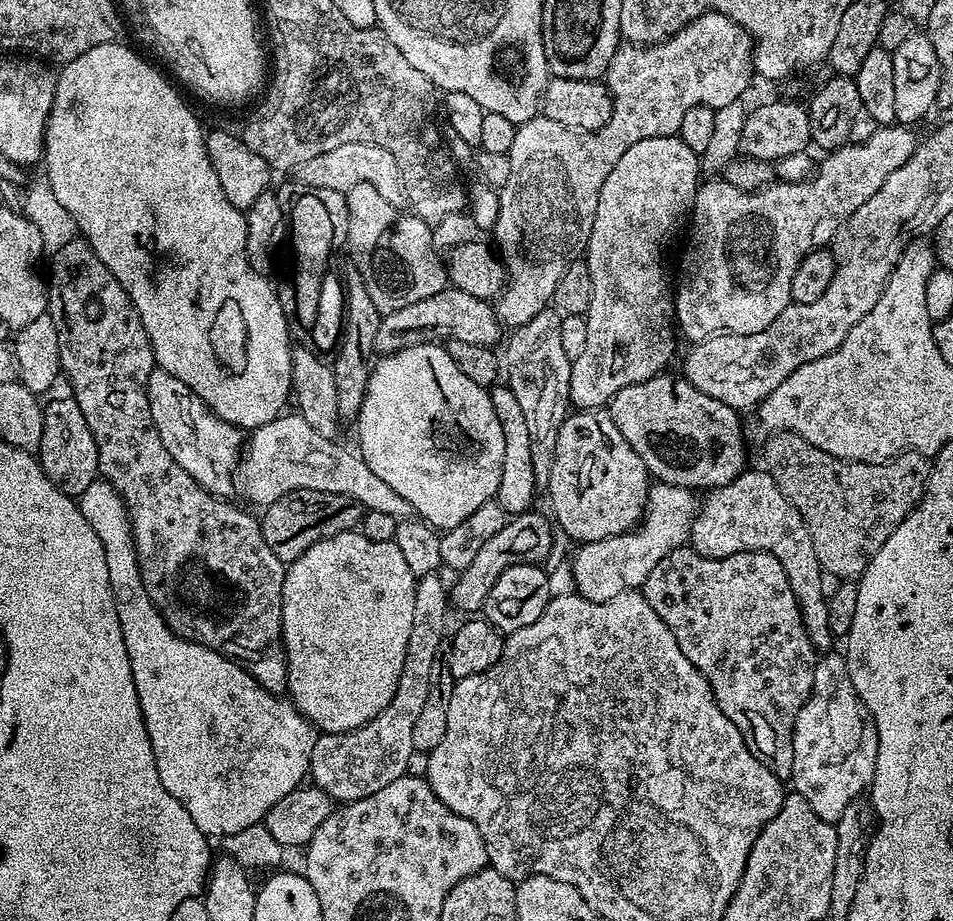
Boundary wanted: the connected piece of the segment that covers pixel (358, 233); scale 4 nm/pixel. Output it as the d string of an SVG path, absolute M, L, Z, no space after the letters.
M359 184L354 186L346 193L348 198L348 223L346 225L346 240L348 236L348 252L351 264L356 267L358 274L362 274L362 282L366 282L366 294L370 294L374 306L378 306L378 310L382 314L393 312L394 310L402 310L402 306L411 306L413 302L422 302L426 298L430 298L430 294L438 294L449 283L448 273L446 271L445 261L442 259L441 253L436 251L434 242L432 241L433 225L427 224L422 218L418 218L414 214L407 211L390 206L390 202L386 202L386 198L382 198L382 194L378 194L378 190L374 190L374 186L369 184Z

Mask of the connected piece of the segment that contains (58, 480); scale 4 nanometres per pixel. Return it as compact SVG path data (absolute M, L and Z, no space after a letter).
M64 394L57 400L43 405L42 442L38 449L38 459L46 478L58 486L66 495L79 498L82 490L90 486L100 476L98 462L98 446L94 446L94 434L90 434L90 426L86 426L86 416L82 414L78 402L71 395Z

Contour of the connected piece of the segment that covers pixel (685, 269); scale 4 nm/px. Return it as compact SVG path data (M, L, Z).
M908 126L877 127L876 132L870 134L870 138L866 138L866 142L842 146L827 153L823 157L825 160L821 164L819 161L818 167L807 178L773 182L764 188L757 188L754 192L740 192L738 186L730 186L722 178L705 179L697 187L696 196L692 200L690 209L692 225L688 228L688 241L684 244L684 253L680 256L680 273L677 276L675 273L674 276L674 320L678 325L679 335L683 339L685 336L688 342L699 342L710 336L726 332L758 334L762 330L766 330L766 326L770 326L770 322L774 322L774 318L778 318L778 314L782 314L782 310L786 310L786 306L792 303L790 282L794 280L794 270L798 268L798 262L802 262L802 258L806 254L810 254L813 248L831 245L832 240L836 237L836 231L850 218L850 214L854 214L854 210L858 210L858 206L862 206L862 202L866 202L871 196L878 194L882 182L886 182L886 178L890 178L890 174L894 174L894 170L898 170L898 166L905 164L914 155L918 147L918 139L916 140L912 131L913 129Z

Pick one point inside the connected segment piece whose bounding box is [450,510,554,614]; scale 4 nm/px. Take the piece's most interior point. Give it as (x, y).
(526, 538)

